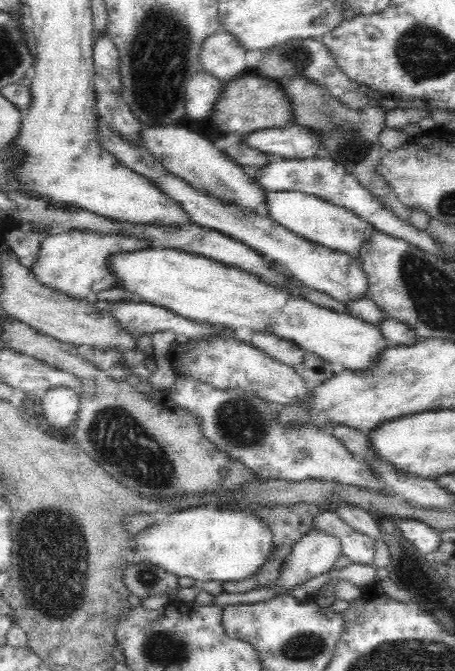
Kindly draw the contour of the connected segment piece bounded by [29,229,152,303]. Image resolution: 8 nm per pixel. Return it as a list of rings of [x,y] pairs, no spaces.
[[[84,229],[54,232],[42,241],[36,262],[29,270],[36,281],[51,290],[94,303],[99,292],[119,288],[108,263],[114,254],[138,252],[151,247],[150,241],[128,233],[100,233]]]

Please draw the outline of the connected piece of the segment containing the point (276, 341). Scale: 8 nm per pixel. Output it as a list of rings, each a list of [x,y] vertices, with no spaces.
[[[254,332],[250,343],[286,366],[300,366],[304,362],[304,349],[274,334]]]

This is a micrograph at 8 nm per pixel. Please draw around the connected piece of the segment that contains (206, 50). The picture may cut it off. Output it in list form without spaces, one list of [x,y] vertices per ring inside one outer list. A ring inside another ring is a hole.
[[[219,30],[206,38],[201,51],[200,64],[204,72],[208,72],[213,78],[225,84],[243,77],[242,74],[246,70],[251,70],[246,66],[246,55],[247,51],[232,34]]]

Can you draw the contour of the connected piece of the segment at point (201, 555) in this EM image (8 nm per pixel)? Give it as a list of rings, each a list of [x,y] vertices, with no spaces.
[[[216,505],[194,507],[160,516],[157,524],[132,537],[132,549],[141,562],[158,566],[178,578],[186,576],[202,584],[206,580],[234,582],[256,575],[275,552],[270,526],[259,516],[242,510],[220,510]]]

